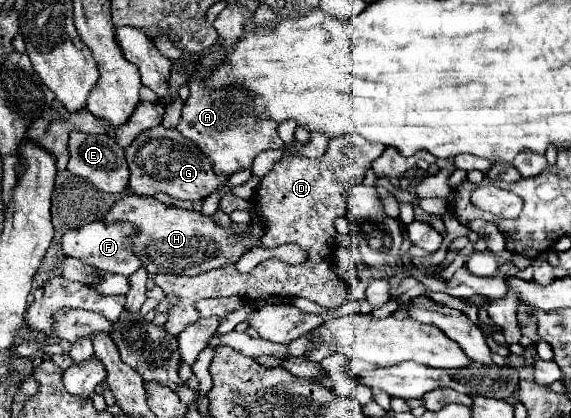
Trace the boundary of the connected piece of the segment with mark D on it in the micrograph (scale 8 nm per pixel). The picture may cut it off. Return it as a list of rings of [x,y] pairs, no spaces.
[[[349,133],[349,137],[331,139],[325,157],[313,159],[299,159],[293,155],[283,155],[271,173],[267,173],[255,195],[251,197],[255,209],[263,217],[265,235],[261,237],[261,247],[273,249],[279,245],[295,243],[307,251],[307,261],[299,265],[283,263],[281,259],[267,259],[259,263],[249,273],[239,273],[235,265],[227,265],[221,269],[207,271],[197,277],[185,275],[155,275],[153,281],[159,285],[167,297],[175,297],[177,301],[167,309],[167,323],[163,329],[179,337],[183,329],[199,321],[199,311],[195,303],[199,299],[211,297],[231,297],[237,295],[245,301],[259,301],[263,297],[305,297],[321,307],[341,307],[347,303],[349,285],[343,277],[337,277],[333,271],[333,253],[335,253],[335,235],[337,229],[333,221],[337,217],[347,215],[347,195],[353,183],[361,183],[371,163],[385,151],[381,143],[371,143],[359,137],[359,133]]]

